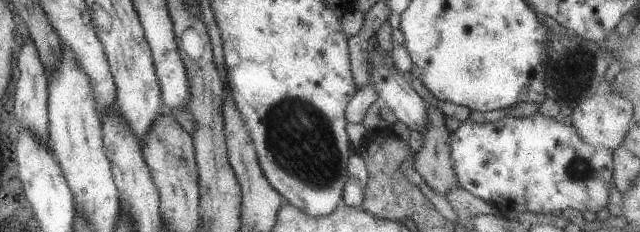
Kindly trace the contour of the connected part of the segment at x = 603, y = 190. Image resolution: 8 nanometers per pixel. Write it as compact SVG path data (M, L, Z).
M540 112L522 118L508 115L495 122L475 122L468 117L458 130L449 133L449 138L458 185L494 206L508 208L518 214L548 214L565 208L598 213L610 202L610 190L614 186L614 152L584 142L573 125L567 126L553 118L546 118Z

